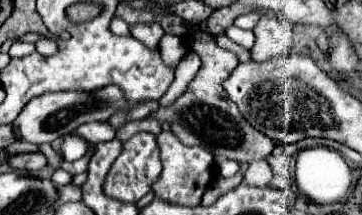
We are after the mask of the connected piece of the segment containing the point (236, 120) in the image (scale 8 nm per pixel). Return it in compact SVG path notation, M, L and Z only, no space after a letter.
M198 31L198 35L190 41L190 47L200 55L200 61L202 61L196 77L188 83L188 89L170 107L162 107L160 111L152 113L150 117L154 117L160 123L168 121L170 131L184 145L200 145L200 147L208 149L210 153L214 153L216 161L236 159L240 163L252 163L252 161L266 159L272 153L276 143L272 139L268 139L266 135L262 135L260 131L256 131L240 115L238 107L232 101L228 101L228 97L222 89L224 79L238 65L236 55L220 49L216 45L216 39L208 31Z

